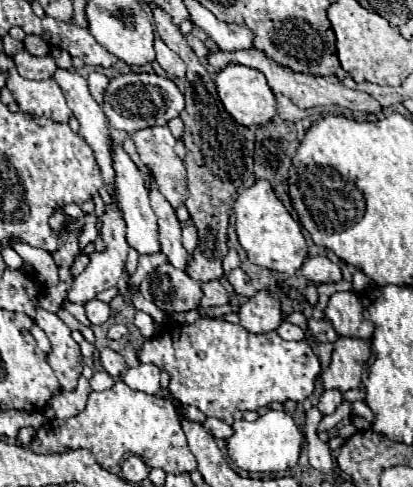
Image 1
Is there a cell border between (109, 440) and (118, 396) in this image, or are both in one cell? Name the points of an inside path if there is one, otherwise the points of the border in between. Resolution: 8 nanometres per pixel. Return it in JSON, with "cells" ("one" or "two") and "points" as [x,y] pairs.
{"cells":"one","points":[[113,427]]}

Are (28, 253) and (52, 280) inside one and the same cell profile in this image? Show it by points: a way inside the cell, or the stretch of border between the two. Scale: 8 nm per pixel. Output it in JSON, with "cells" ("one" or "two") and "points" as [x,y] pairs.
{"cells":"one","points":[[39,265]]}

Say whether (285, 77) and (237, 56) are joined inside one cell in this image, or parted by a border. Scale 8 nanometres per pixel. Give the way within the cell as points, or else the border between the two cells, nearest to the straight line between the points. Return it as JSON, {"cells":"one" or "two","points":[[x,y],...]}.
{"cells":"one","points":[[268,70]]}

